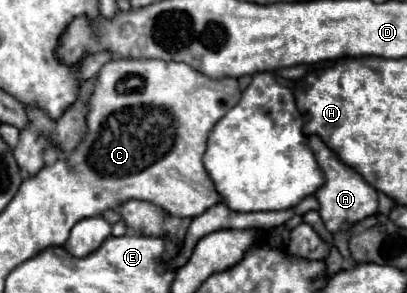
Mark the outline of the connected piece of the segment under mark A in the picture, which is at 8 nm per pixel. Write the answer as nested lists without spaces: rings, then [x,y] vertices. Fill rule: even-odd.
[[[308,136],[308,148],[312,150],[322,174],[324,174],[324,184],[314,192],[318,204],[320,204],[320,216],[328,232],[338,232],[338,230],[348,230],[352,222],[364,220],[366,216],[374,214],[378,210],[378,194],[376,190],[364,182],[364,178],[342,164],[336,154],[318,138],[318,136]]]

